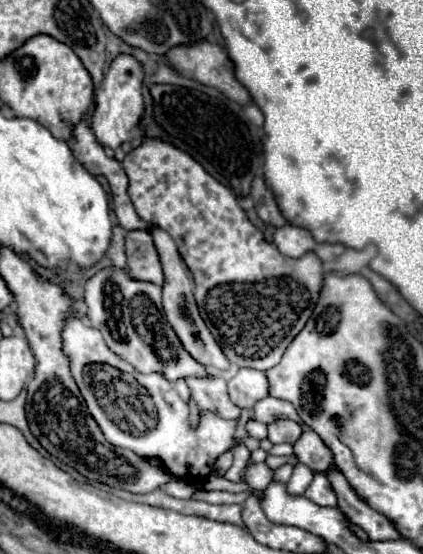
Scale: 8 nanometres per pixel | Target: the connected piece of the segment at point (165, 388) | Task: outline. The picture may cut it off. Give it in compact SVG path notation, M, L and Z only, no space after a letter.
M79 317L67 319L63 351L71 357L71 373L89 413L111 445L131 449L145 459L157 459L171 475L189 483L205 481L213 473L215 461L239 445L235 439L239 419L223 419L217 413L201 411L199 423L193 427L187 403L165 377L159 373L137 373L133 365L105 345L101 331L83 325Z

